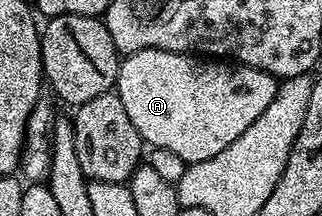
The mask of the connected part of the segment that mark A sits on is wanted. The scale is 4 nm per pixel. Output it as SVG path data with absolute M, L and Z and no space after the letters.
M145 49L126 54L121 59L121 68L117 74L115 94L123 101L131 125L139 129L142 140L150 148L158 147L183 157L186 165L207 161L215 153L223 153L235 137L247 129L271 105L277 96L279 81L274 75L268 75L263 69L244 67L242 63L232 61L210 61L205 57L181 55L177 51L159 51Z

